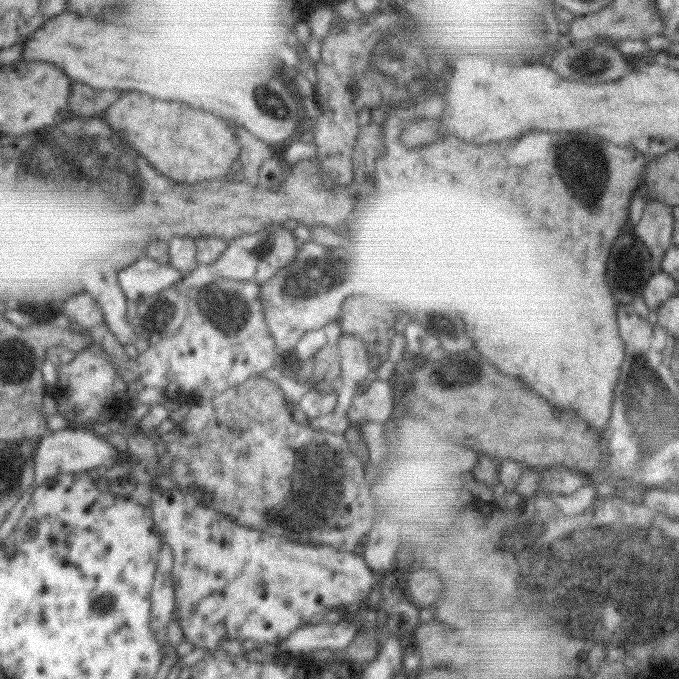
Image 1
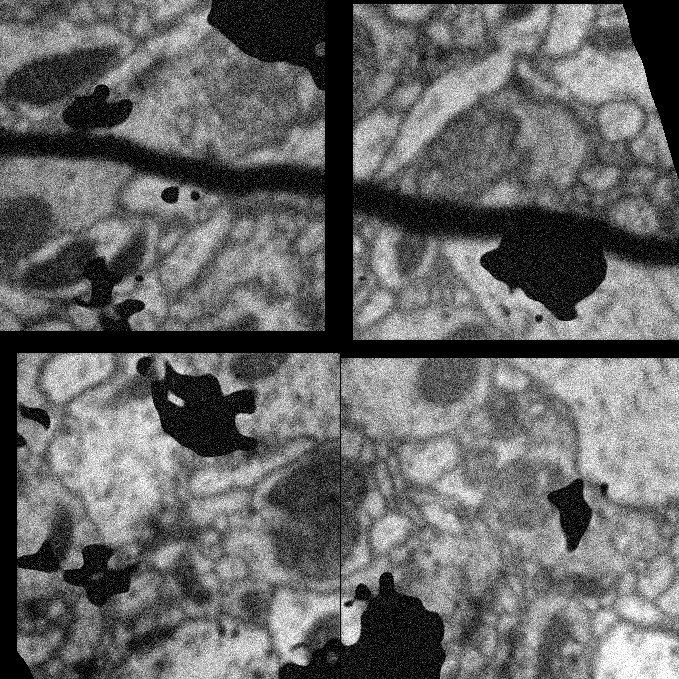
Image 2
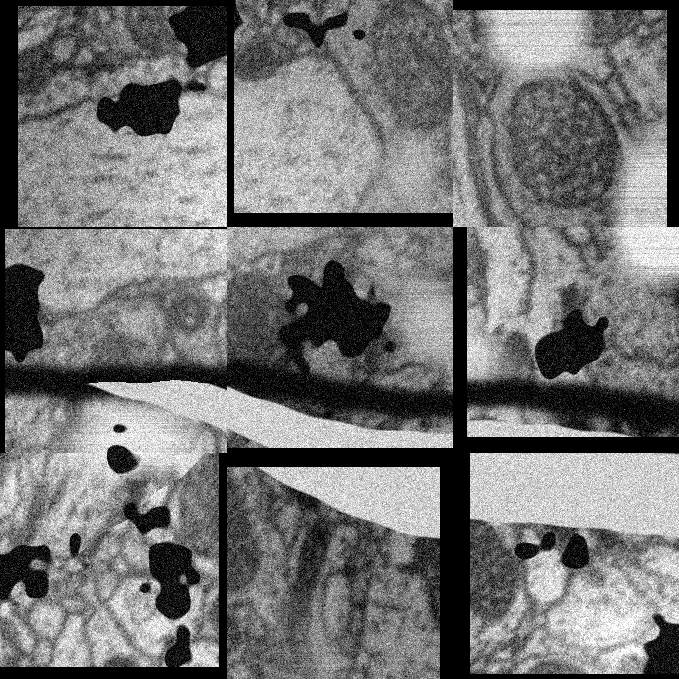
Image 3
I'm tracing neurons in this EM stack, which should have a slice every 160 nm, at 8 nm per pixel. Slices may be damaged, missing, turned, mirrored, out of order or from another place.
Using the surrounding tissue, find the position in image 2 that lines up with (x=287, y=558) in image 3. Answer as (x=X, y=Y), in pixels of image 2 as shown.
(x=245, y=506)

